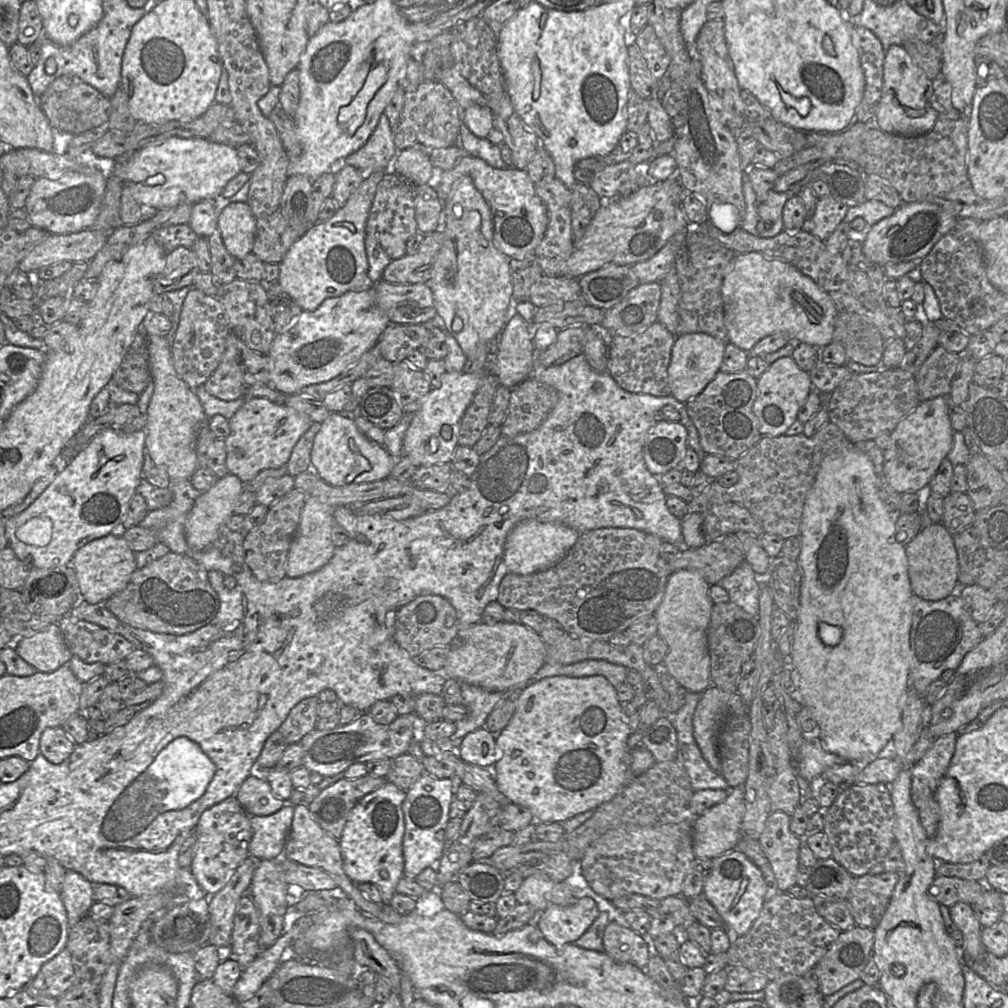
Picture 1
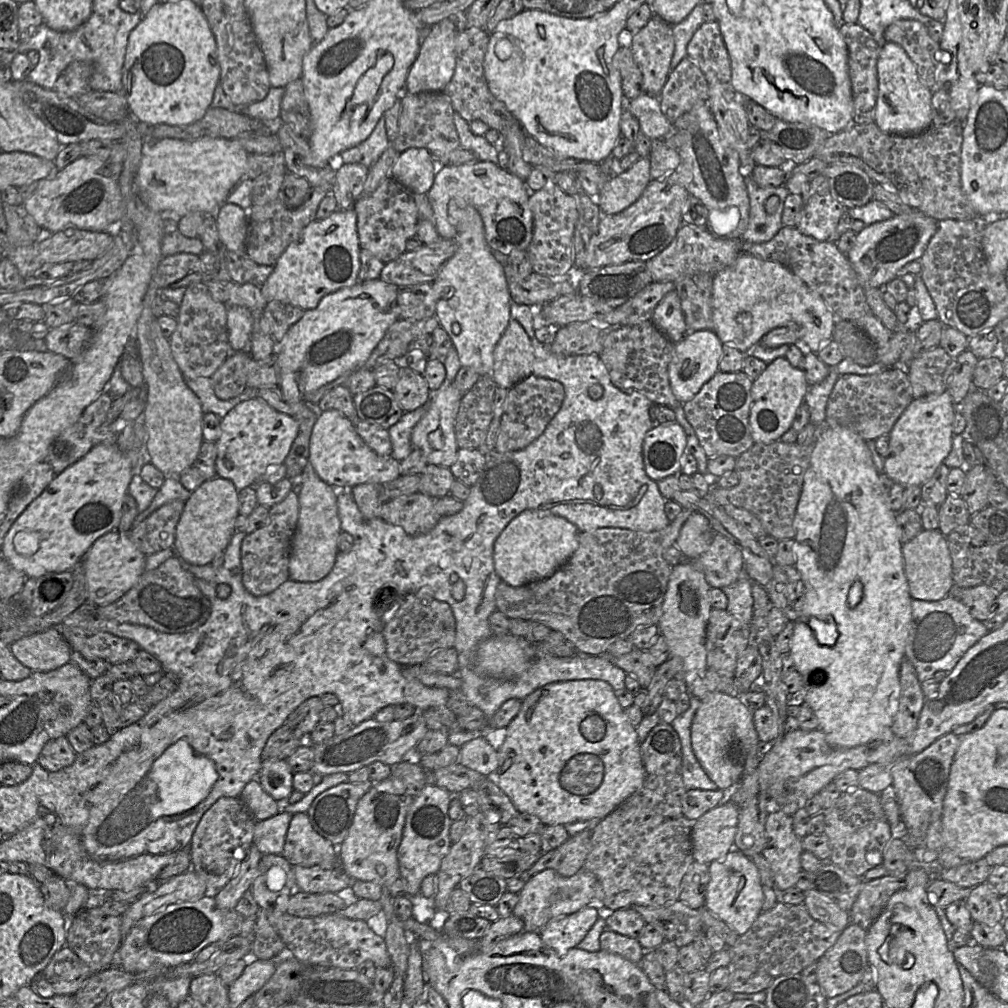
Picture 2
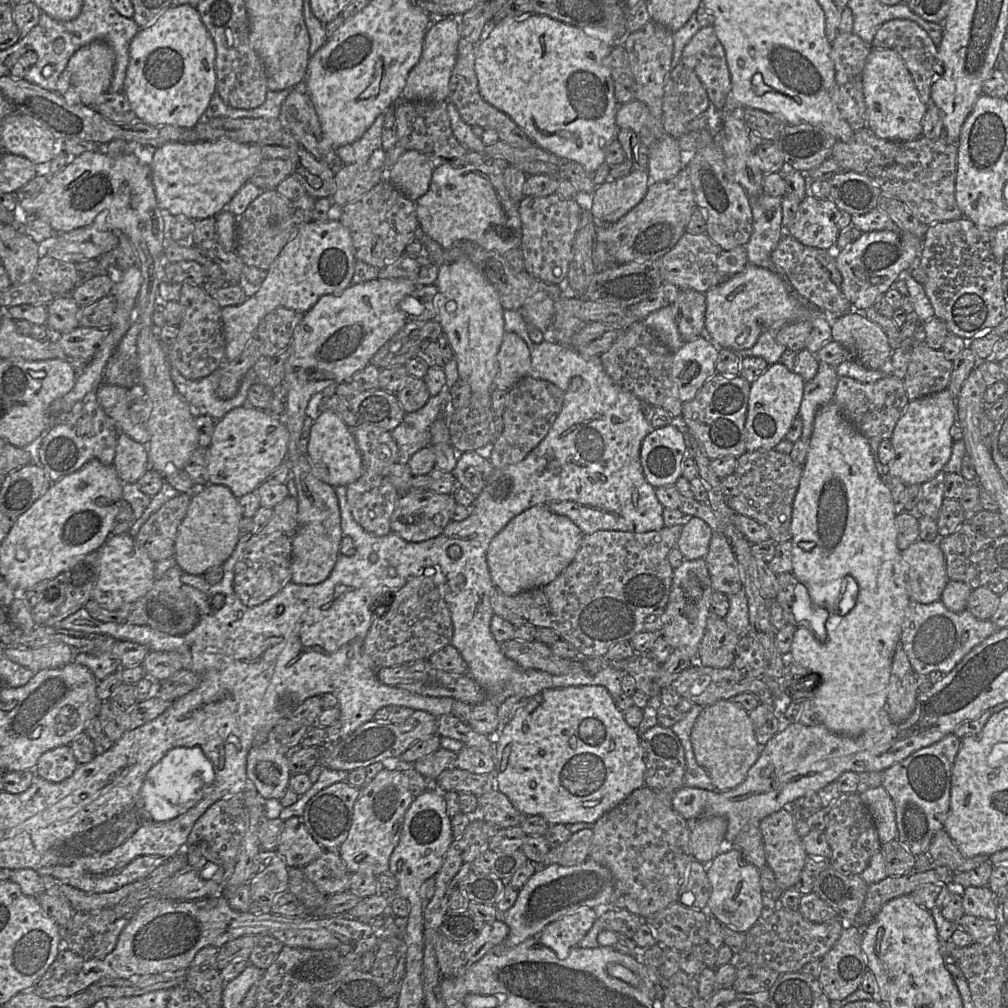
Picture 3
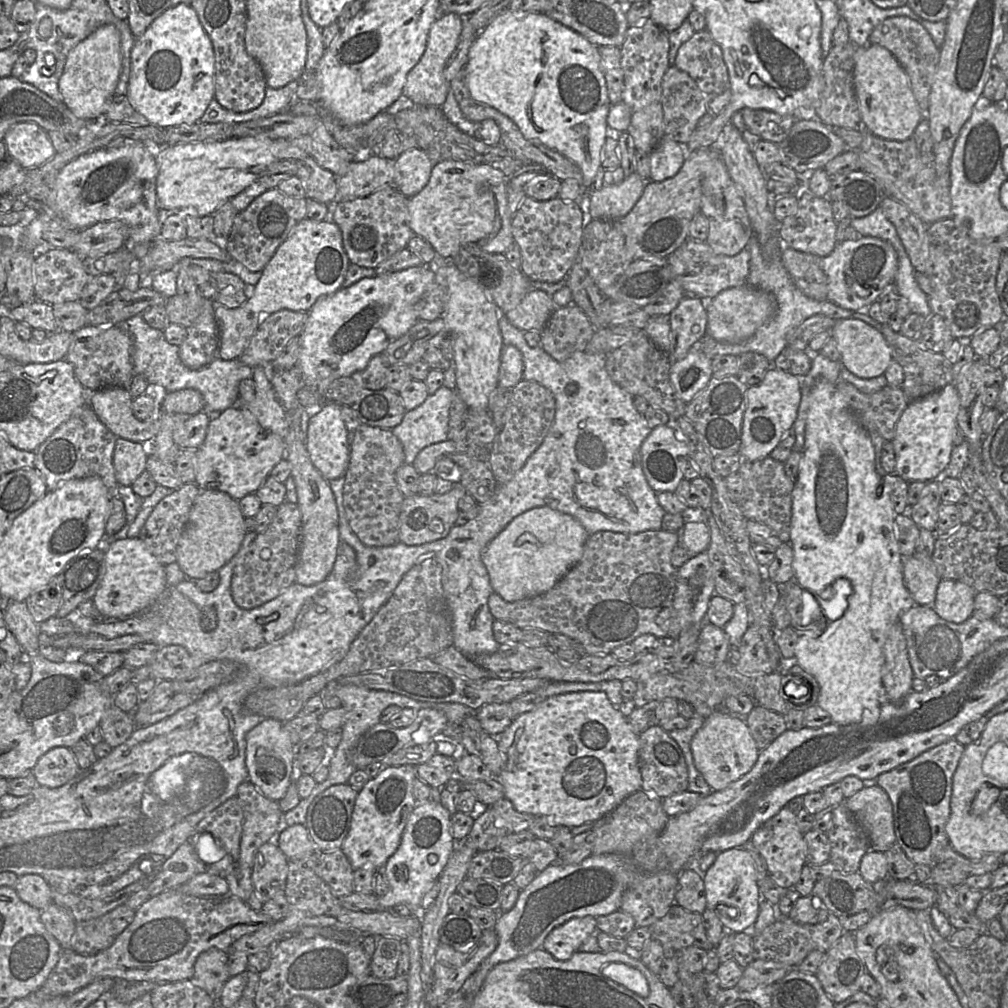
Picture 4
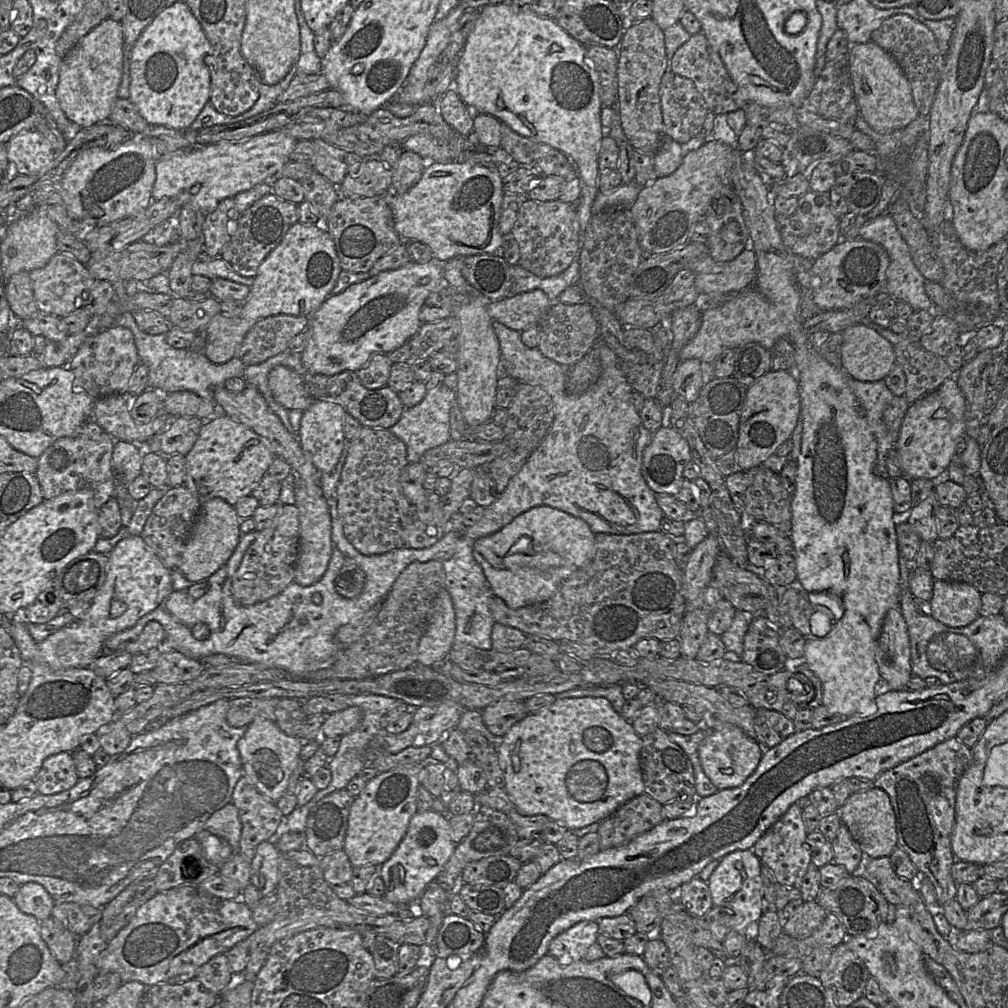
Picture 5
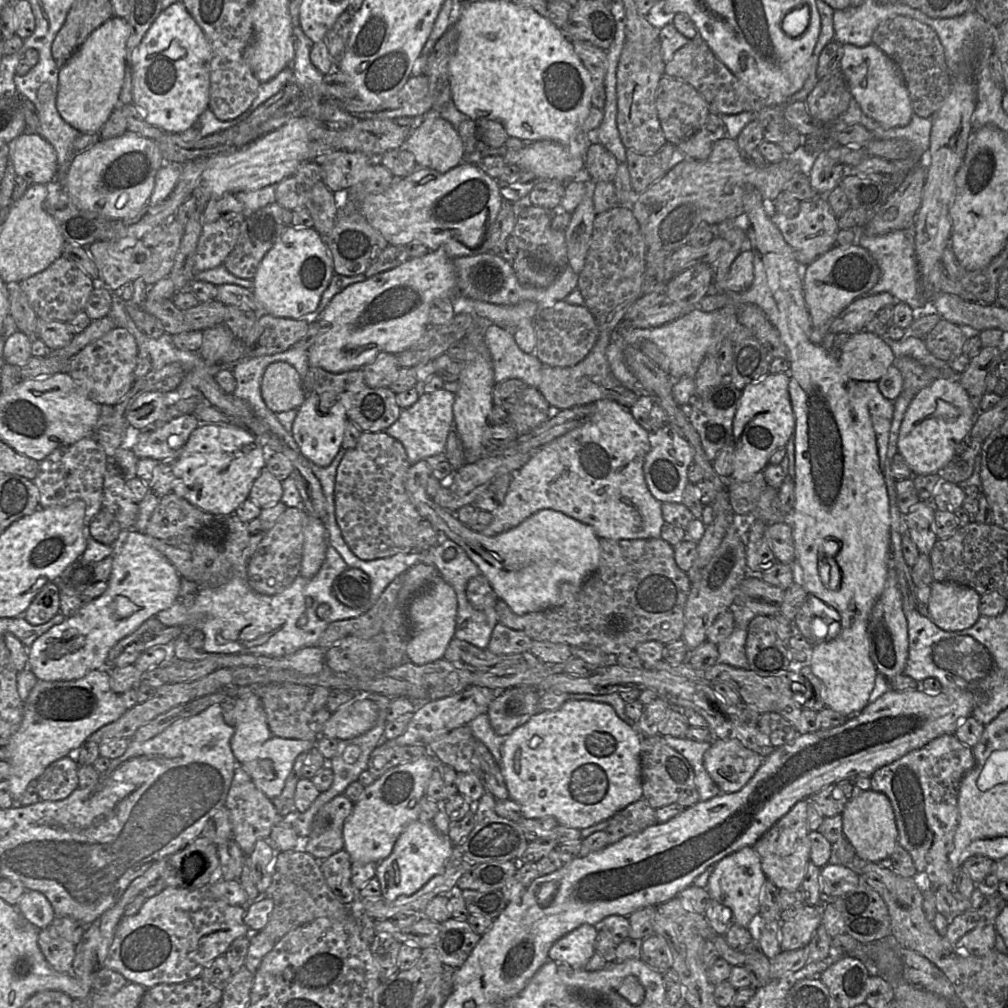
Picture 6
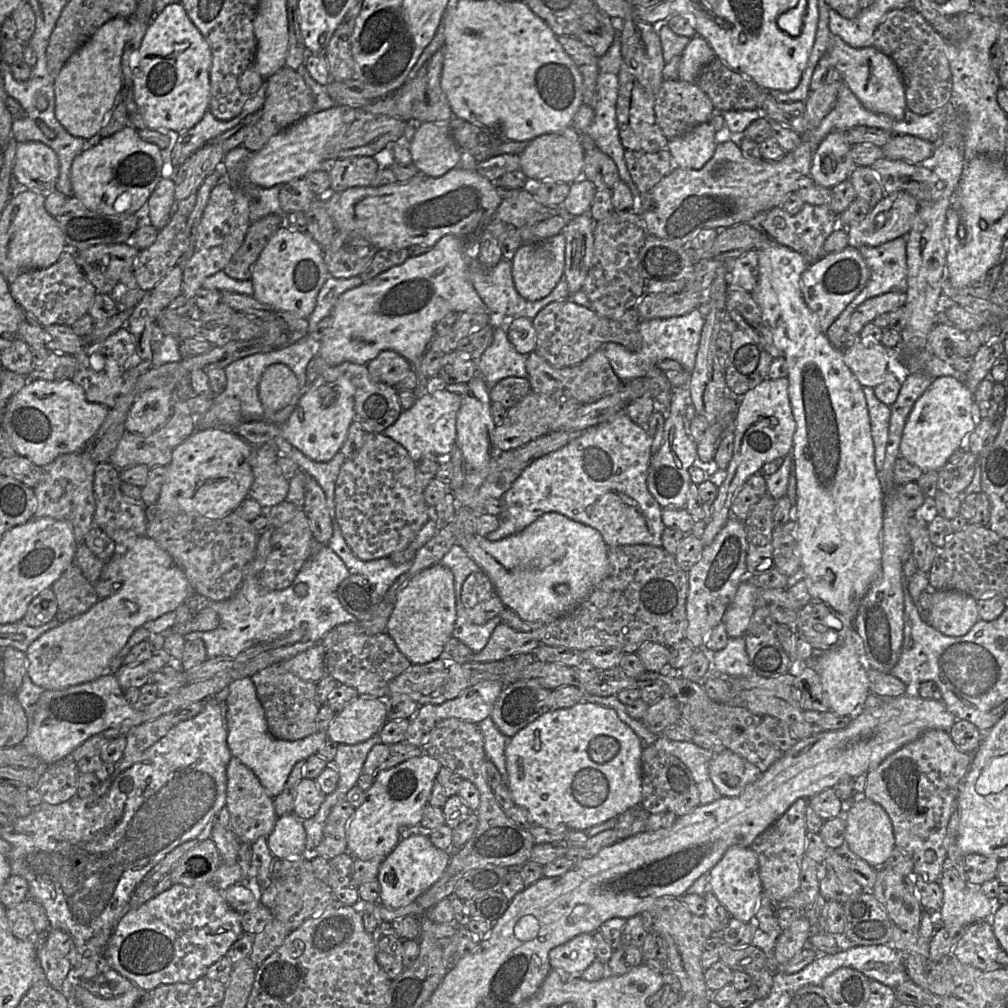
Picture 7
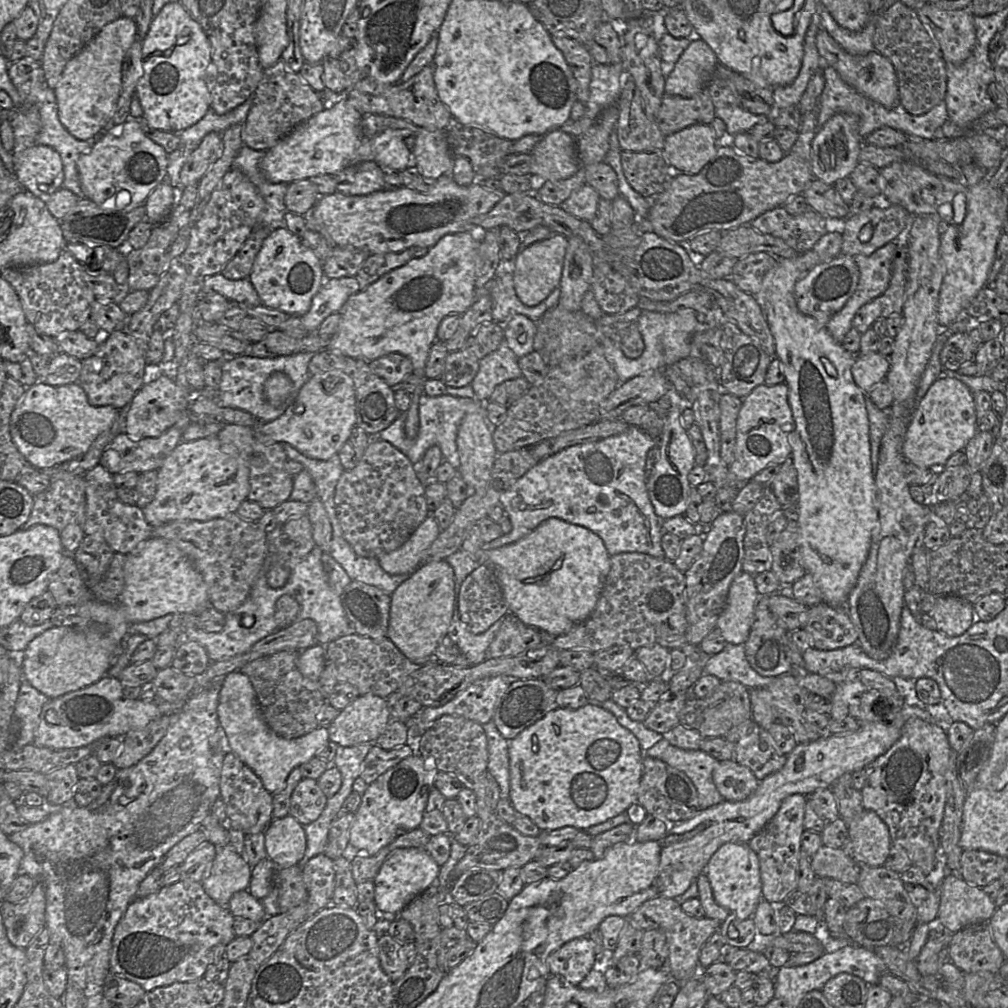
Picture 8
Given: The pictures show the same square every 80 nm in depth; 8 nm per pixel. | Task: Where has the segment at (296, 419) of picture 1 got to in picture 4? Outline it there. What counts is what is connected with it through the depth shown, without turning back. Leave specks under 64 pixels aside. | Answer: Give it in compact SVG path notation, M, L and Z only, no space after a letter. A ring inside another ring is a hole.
M228 408L216 415L209 415L211 418L210 423L208 425L207 433L204 442L201 444L200 447L196 449L196 471L195 471L195 484L202 490L218 490L229 494L233 499L239 501L247 494L255 493L260 486L264 483L264 481L269 476L270 471L273 467L280 462L283 458L285 458L286 454L286 443L283 438L279 435L266 430L263 428L256 417L247 409L240 409L240 408Z

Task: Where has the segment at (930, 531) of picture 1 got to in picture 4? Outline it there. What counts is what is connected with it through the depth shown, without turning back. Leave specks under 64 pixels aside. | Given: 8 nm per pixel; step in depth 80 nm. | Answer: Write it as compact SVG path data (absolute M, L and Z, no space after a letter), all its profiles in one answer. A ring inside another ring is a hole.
M916 552L904 557L903 565L904 583L915 604L932 606L941 581L932 557Z

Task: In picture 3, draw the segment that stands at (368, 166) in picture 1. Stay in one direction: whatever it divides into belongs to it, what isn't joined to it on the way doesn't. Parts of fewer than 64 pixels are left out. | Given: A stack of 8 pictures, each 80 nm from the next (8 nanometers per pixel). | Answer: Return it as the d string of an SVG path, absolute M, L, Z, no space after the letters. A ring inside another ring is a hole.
M386 112L377 116L374 123L356 141L340 146L336 154L342 164L367 164L381 149L382 129L386 120Z

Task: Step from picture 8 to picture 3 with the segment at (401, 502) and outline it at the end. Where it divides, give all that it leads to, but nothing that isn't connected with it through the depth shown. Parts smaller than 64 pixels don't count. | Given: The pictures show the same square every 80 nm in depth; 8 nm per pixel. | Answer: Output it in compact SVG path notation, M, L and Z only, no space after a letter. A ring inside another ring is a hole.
M357 424L353 435L362 458L361 476L347 485L347 501L355 521L376 536L392 532L391 517L401 493L384 476L384 469L398 462L398 446L391 431L368 424Z

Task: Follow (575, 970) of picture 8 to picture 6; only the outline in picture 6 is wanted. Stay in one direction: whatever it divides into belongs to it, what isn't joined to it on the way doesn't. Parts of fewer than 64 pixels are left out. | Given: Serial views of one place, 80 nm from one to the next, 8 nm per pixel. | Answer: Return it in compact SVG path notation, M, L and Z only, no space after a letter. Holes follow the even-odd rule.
M583 924L557 940L548 952L548 960L569 965L572 970L584 969L596 952L598 926Z

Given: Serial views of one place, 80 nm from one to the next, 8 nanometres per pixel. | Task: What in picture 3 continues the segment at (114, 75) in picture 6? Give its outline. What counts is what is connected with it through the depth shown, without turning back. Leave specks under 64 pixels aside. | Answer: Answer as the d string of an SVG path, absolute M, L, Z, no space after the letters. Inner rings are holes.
M94 41L81 47L71 56L57 80L56 92L70 105L83 104L93 107L98 97L109 92L114 67L115 54L112 48L104 41Z

